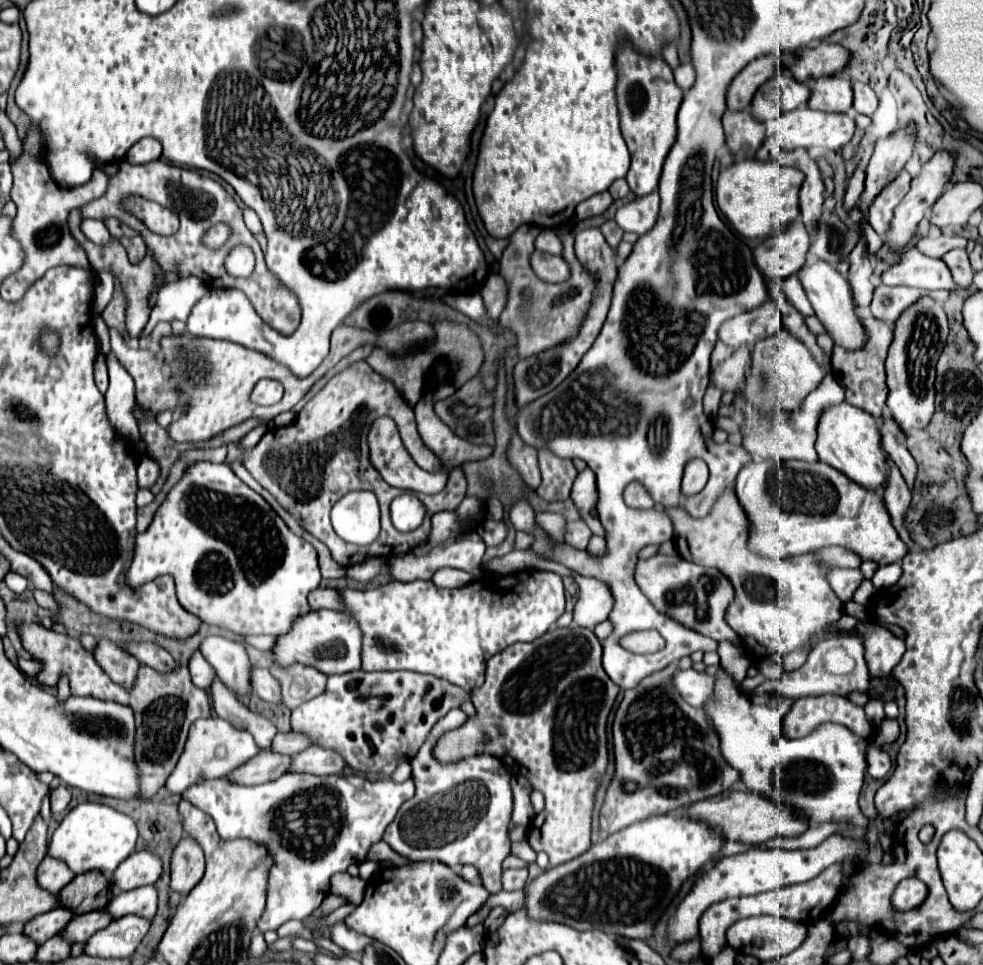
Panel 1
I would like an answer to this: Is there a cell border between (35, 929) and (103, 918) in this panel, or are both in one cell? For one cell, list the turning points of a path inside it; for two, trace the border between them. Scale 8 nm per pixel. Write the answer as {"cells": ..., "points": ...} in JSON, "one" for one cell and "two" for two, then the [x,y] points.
{"cells":"two","points":[[58,936],[64,930],[64,927],[67,925],[67,922],[69,922],[69,920],[71,920],[71,918],[76,915]]}

